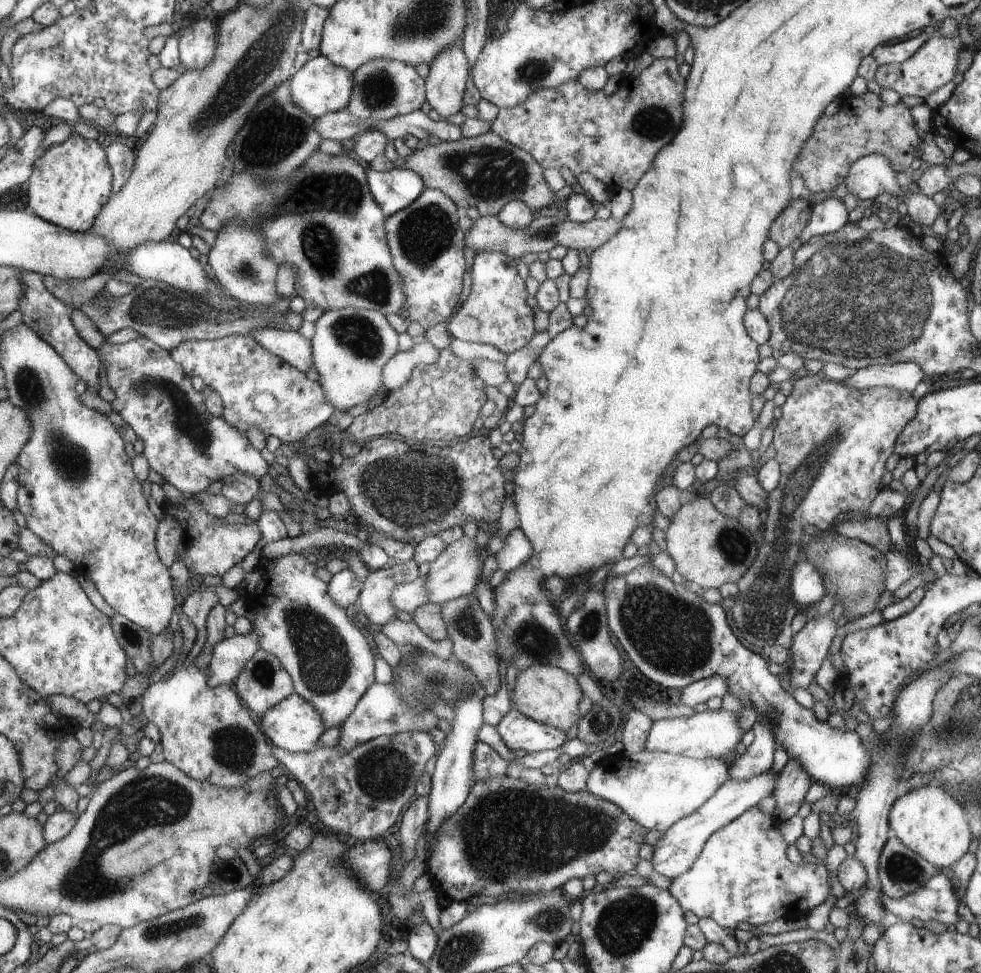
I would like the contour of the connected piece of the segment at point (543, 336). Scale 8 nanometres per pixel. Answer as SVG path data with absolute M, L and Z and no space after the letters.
M547 328L534 335L522 349L508 355L504 365L508 379L517 386L525 382L528 378L530 366L538 361L538 358L543 354L550 342L551 337Z

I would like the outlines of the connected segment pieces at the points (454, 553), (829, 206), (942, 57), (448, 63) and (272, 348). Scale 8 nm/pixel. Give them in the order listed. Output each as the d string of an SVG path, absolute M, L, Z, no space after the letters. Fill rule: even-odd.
M465 535L447 548L431 563L430 572L425 577L431 603L448 603L465 595L475 593L476 585L483 572L482 556L475 539Z
M828 198L824 202L813 203L811 216L805 230L800 234L802 243L816 236L825 236L845 227L848 222L848 210L842 199Z
M932 31L929 40L904 63L891 63L880 65L876 75L876 82L883 89L895 90L902 98L903 96L917 96L926 99L940 87L952 81L959 64L959 55L963 50L964 43L960 36L955 39L943 38L938 32Z
M460 43L453 45L429 65L427 102L442 119L460 113L463 108L469 66L463 47Z
M259 329L251 333L251 338L272 355L278 356L293 368L308 373L313 368L314 356L311 340L301 336L298 331L279 329Z

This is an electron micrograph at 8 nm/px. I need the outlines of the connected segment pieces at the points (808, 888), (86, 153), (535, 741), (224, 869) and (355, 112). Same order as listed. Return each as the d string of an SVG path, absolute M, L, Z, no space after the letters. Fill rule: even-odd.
M758 806L750 808L746 813L743 813L739 818L736 818L733 822L730 822L726 827L720 828L714 835L708 838L708 841L704 844L699 858L694 860L693 866L684 872L681 876L672 879L672 884L668 891L674 894L674 897L681 904L681 908L686 911L693 912L700 919L706 918L714 920L719 926L724 929L737 929L740 922L746 922L754 927L766 924L768 922L773 922L779 918L784 918L788 914L788 910L804 908L805 912L809 914L810 910L816 908L823 904L828 896L830 896L830 883L828 881L829 872L824 865L808 864L806 866L798 866L798 864L792 864L786 856L786 840L782 838L782 832L780 832L780 824L778 820L774 818L774 814L768 814L768 812L762 812Z
M73 133L64 143L44 149L35 161L25 192L26 208L45 222L73 232L84 233L92 229L101 209L114 196L113 172L100 140L87 140Z
M514 705L496 727L504 744L512 751L540 754L542 751L558 749L566 742L566 731L531 720Z
M238 855L231 860L218 858L212 864L211 872L212 875L208 886L204 889L203 897L238 891L254 884L257 880L250 874L247 866Z
M377 59L364 64L353 74L356 87L346 110L356 119L394 119L415 112L424 104L424 80L414 66L401 61Z

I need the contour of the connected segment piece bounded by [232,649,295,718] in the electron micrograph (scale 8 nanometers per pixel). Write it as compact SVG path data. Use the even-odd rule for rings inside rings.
M263 649L249 659L232 687L259 718L295 693L290 674Z

